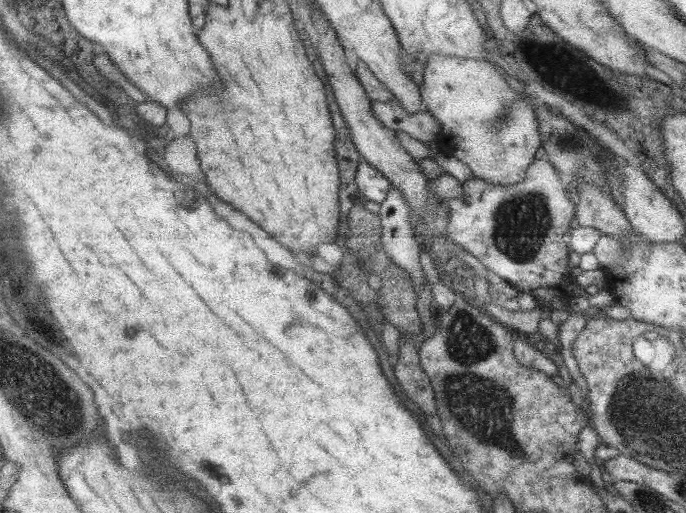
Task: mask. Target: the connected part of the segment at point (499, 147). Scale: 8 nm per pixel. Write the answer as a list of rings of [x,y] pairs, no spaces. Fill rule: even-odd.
[[[430,54],[423,66],[422,80],[418,84],[424,110],[437,121],[437,143],[445,154],[460,160],[473,172],[473,177],[505,186],[521,182],[525,171],[539,148],[538,120],[531,105],[511,88],[494,66],[484,60],[451,55]]]

